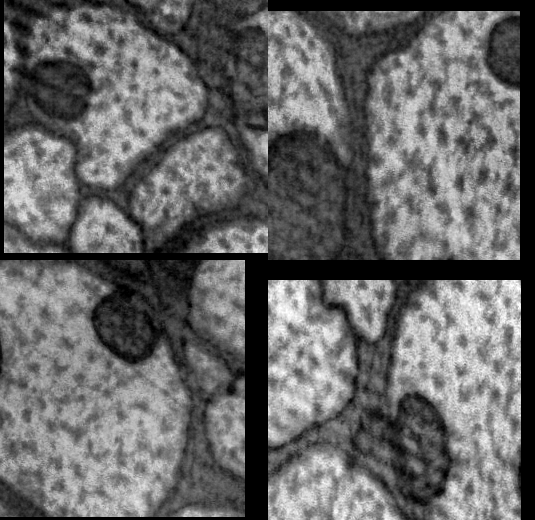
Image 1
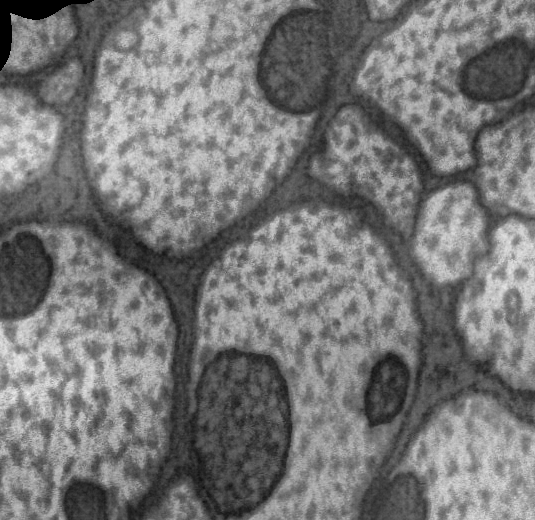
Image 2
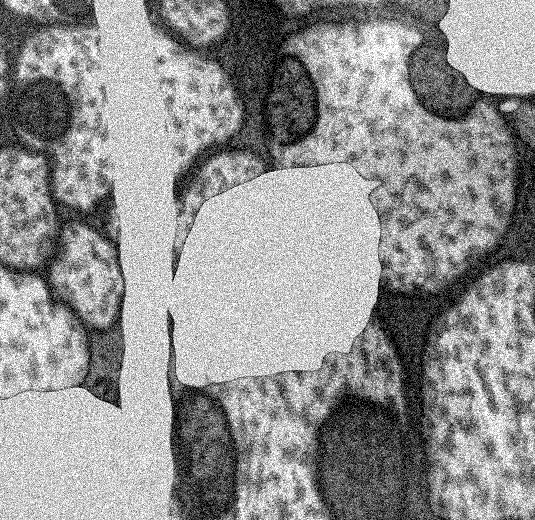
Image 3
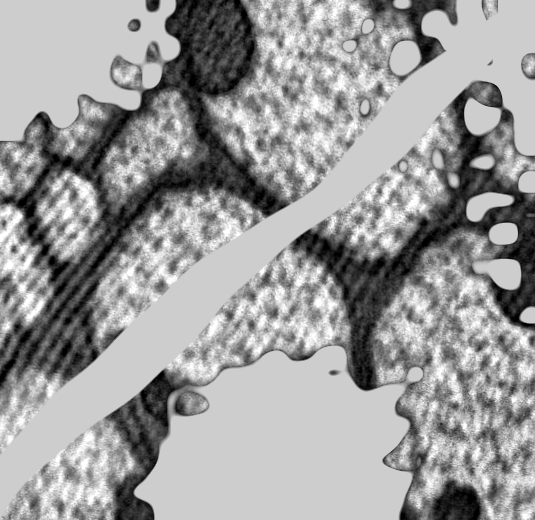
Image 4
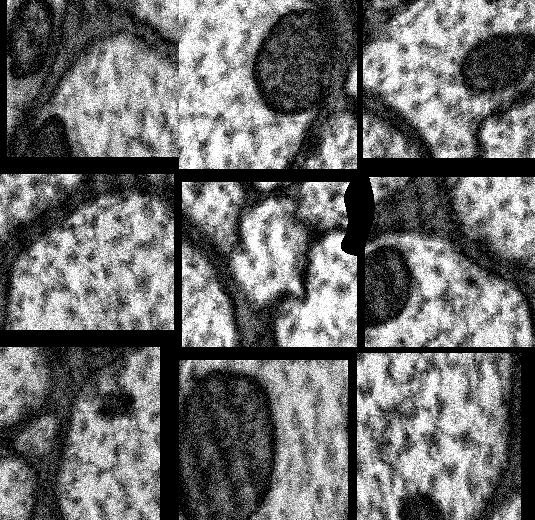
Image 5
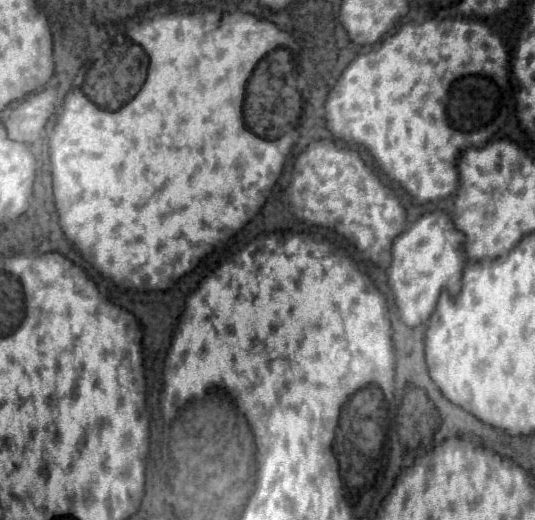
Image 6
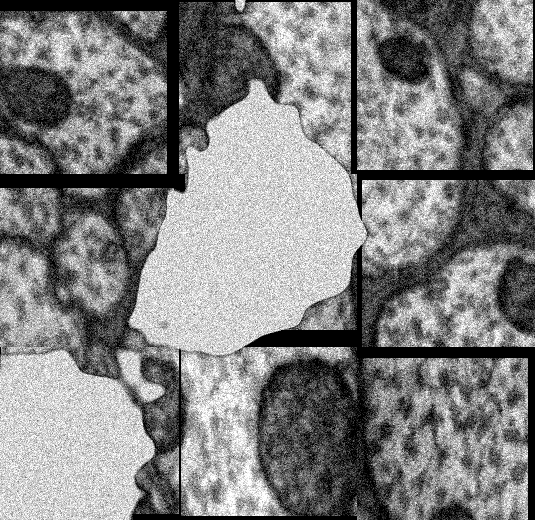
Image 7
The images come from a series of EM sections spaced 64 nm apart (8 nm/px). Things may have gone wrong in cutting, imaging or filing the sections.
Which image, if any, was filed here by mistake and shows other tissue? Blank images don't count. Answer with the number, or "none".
none

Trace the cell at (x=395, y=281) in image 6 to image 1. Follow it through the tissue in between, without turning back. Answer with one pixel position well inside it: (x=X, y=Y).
(x=106, y=246)

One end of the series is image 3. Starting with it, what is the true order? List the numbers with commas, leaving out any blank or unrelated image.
3, 6, 1, 7, 5, 2, 4

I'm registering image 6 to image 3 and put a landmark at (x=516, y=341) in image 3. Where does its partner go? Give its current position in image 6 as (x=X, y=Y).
(x=39, y=342)

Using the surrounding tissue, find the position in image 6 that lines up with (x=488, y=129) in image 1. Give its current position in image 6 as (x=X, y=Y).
(x=30, y=378)

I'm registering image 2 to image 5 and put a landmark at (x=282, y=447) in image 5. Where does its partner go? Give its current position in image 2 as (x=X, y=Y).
(x=292, y=434)

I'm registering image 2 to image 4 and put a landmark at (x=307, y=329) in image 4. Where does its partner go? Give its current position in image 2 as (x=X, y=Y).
(x=243, y=313)

